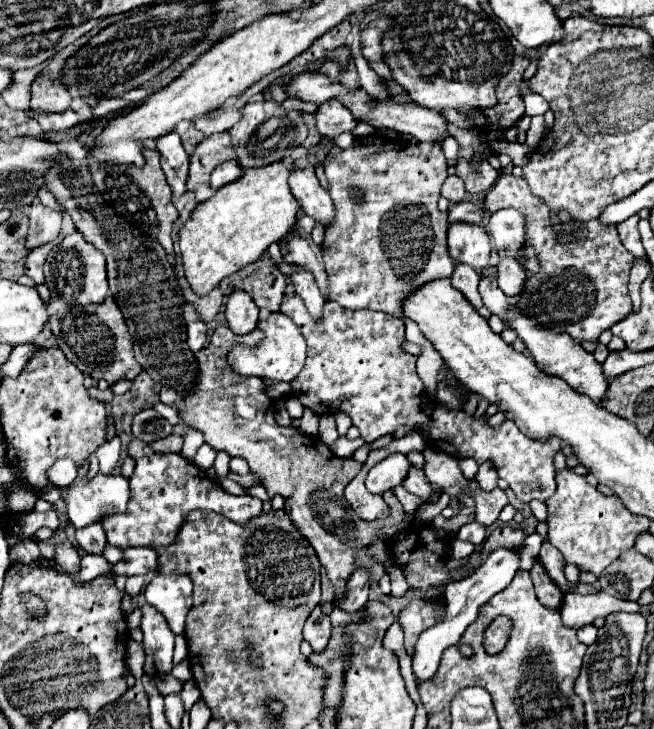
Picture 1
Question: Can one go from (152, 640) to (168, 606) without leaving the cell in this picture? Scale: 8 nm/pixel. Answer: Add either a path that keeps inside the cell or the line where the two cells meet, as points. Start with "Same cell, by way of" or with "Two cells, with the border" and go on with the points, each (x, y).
Two cells, with the border (147, 603), (159, 610), (160, 615), (164, 616), (164, 619), (168, 622), (168, 627), (175, 635)

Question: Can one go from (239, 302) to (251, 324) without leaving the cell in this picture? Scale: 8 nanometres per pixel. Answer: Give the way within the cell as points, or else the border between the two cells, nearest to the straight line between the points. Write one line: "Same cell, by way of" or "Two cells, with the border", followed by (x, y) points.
Same cell, by way of (244, 324)

